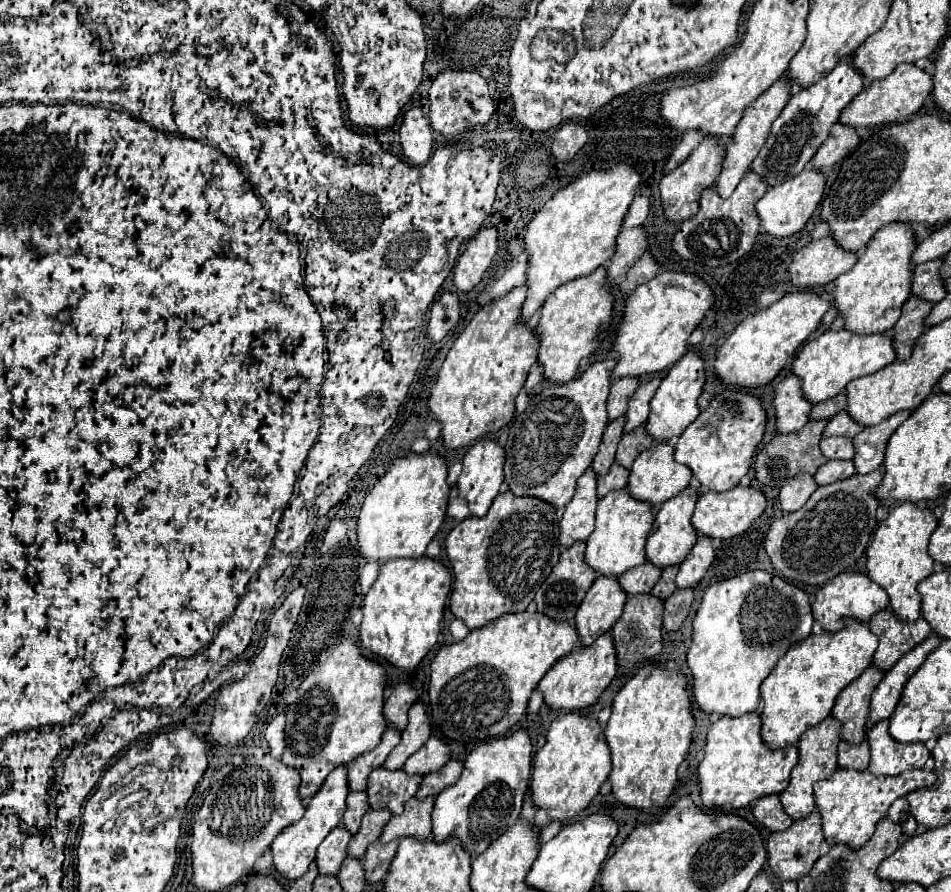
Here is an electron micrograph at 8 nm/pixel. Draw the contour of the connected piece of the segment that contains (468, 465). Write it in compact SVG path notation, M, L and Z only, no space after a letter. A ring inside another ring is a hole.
M481 439L473 443L465 453L463 471L457 481L457 491L459 491L459 497L469 503L469 511L473 517L483 517L491 507L493 499L497 497L499 487L503 483L503 463L505 463L505 451L491 439Z

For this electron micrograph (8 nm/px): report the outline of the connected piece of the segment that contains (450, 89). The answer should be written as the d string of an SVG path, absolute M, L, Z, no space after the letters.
M441 71L429 89L429 105L431 125L445 137L457 137L479 123L487 123L495 111L495 105L489 97L487 81L477 71Z

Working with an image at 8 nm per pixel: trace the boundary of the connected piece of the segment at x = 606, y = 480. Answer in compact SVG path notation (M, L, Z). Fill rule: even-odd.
M613 463L611 469L609 469L609 475L599 477L599 481L597 481L597 497L601 499L609 491L625 489L627 487L627 479L629 479L629 471L627 469L621 469L621 465Z

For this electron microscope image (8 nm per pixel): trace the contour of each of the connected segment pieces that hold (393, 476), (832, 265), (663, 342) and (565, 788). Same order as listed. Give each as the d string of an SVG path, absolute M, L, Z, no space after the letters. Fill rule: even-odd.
M409 453L403 459L397 459L391 469L385 473L385 477L371 489L367 495L359 519L357 519L357 547L359 555L365 557L367 561L375 563L385 563L389 559L399 559L399 557L421 557L425 553L425 547L429 541L437 535L443 519L445 519L445 509L449 501L451 487L447 485L447 465L443 457L437 453Z
M827 235L795 253L789 265L789 277L795 287L813 289L835 281L841 273L847 273L855 261L855 253L839 249L833 237Z
M663 271L649 283L637 287L625 301L621 323L615 329L615 341L611 349L619 355L613 373L617 377L639 377L647 373L663 371L677 363L687 351L687 339L691 331L701 323L707 309L713 305L713 293L709 285L687 273Z
M581 713L559 715L549 731L547 743L537 749L531 773L531 799L537 809L547 811L551 821L567 823L579 811L587 809L601 783L611 773L611 753L605 745L603 727Z

